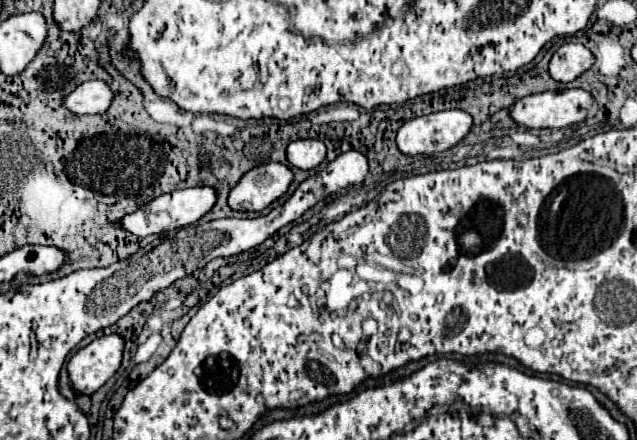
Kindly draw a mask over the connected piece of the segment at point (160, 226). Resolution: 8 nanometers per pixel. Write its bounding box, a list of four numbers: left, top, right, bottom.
[121,185,217,237]

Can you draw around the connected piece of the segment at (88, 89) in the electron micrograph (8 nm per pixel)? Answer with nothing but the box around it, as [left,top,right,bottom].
[63,79,117,115]

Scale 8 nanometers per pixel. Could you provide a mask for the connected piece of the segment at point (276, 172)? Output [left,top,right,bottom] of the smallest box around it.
[229,163,293,211]

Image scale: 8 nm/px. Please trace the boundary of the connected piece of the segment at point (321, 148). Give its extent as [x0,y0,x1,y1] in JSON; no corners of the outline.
[287,139,325,169]

